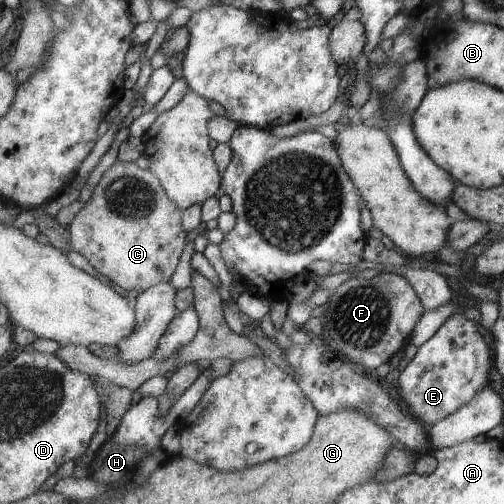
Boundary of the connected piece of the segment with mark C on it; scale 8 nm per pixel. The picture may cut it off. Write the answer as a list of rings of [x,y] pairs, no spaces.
[[[116,161],[113,165],[104,172],[98,185],[93,189],[93,194],[90,199],[83,206],[83,209],[75,216],[73,223],[68,227],[70,233],[70,242],[74,251],[79,253],[87,259],[90,264],[99,275],[107,278],[111,283],[118,285],[121,289],[126,291],[136,290],[139,294],[151,289],[153,286],[170,282],[173,276],[178,272],[182,257],[184,256],[185,248],[187,244],[188,231],[184,228],[184,211],[173,201],[173,198],[169,197],[166,189],[162,186],[160,179],[156,173],[152,170],[139,168],[135,162],[119,162]]]

